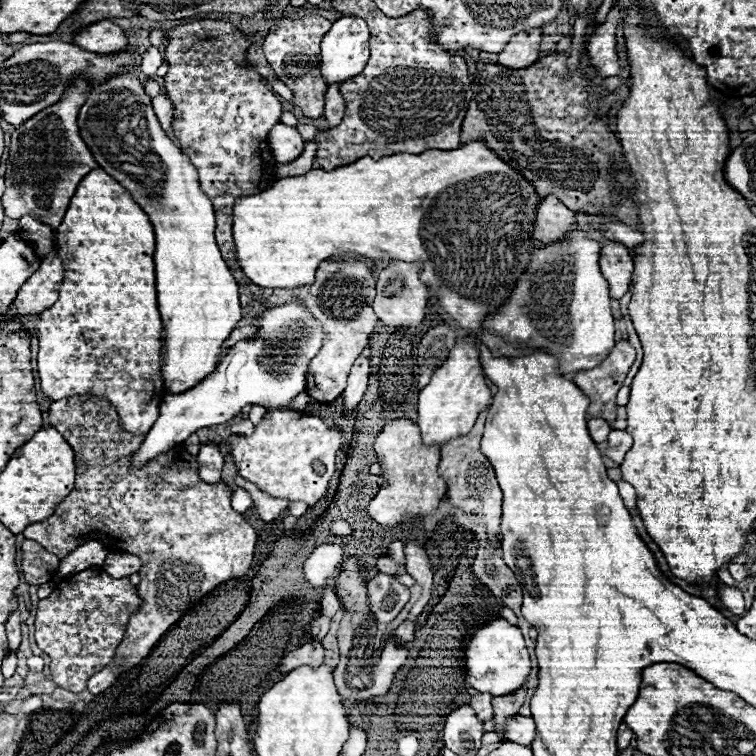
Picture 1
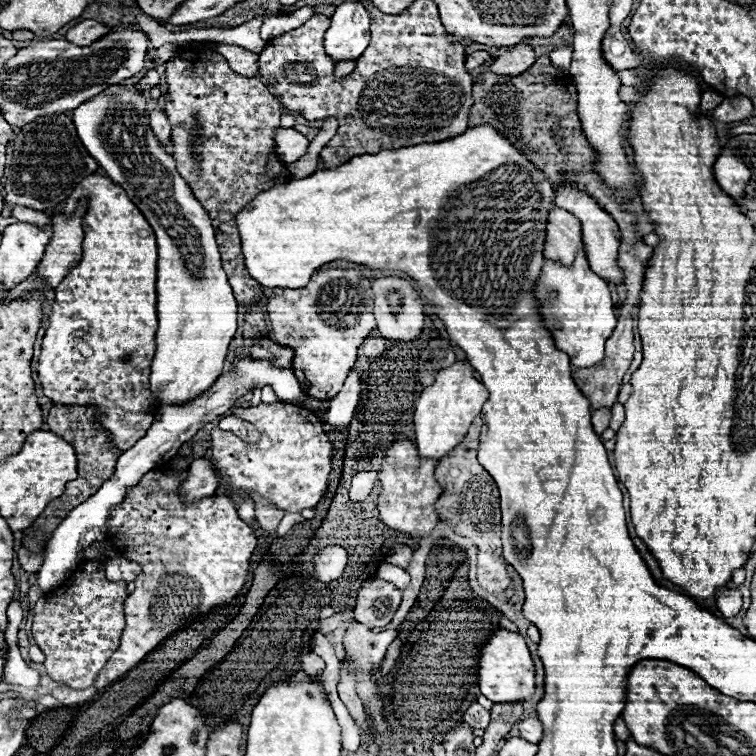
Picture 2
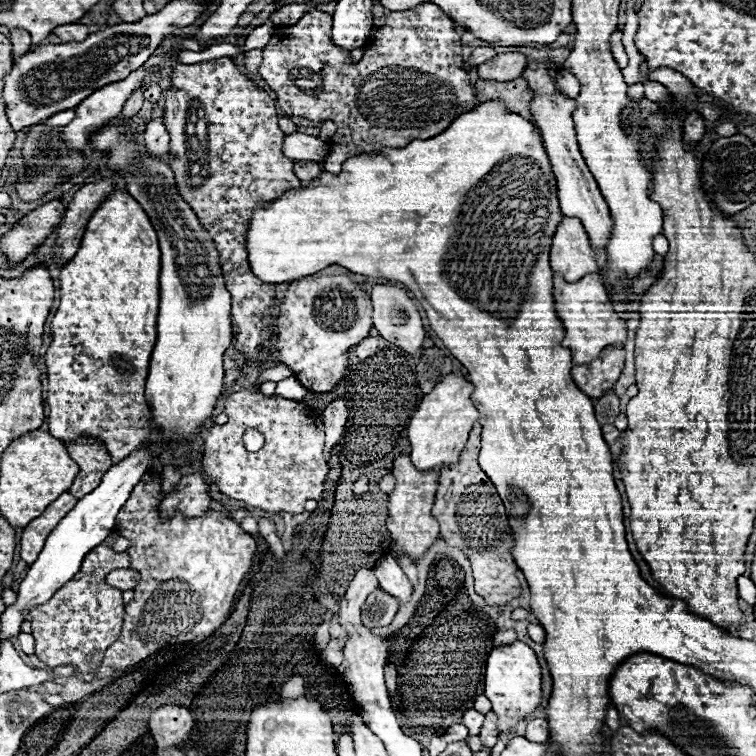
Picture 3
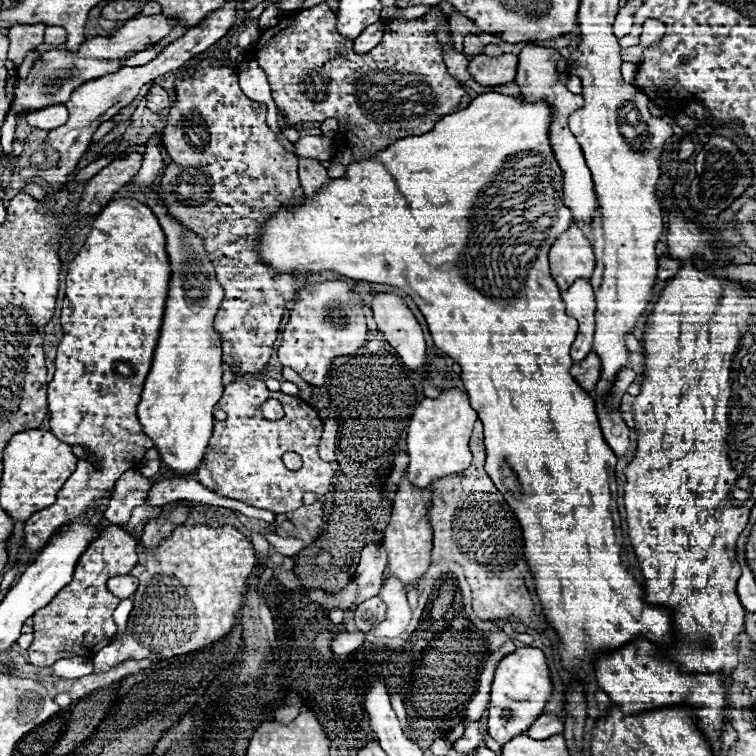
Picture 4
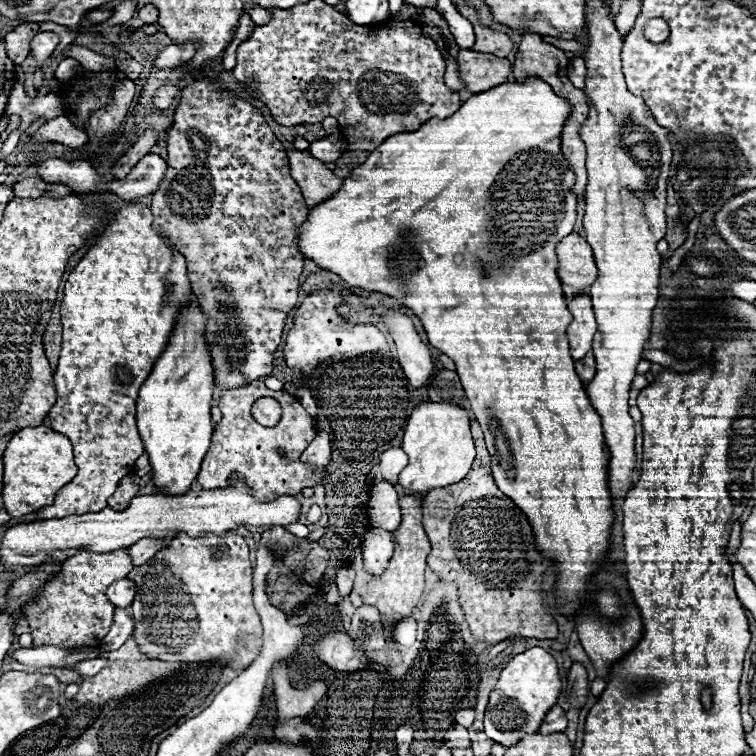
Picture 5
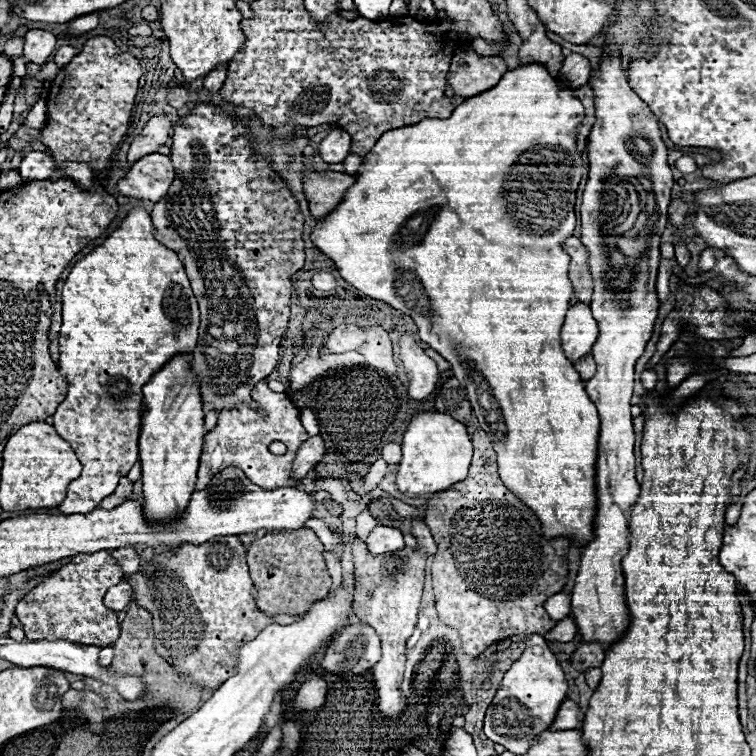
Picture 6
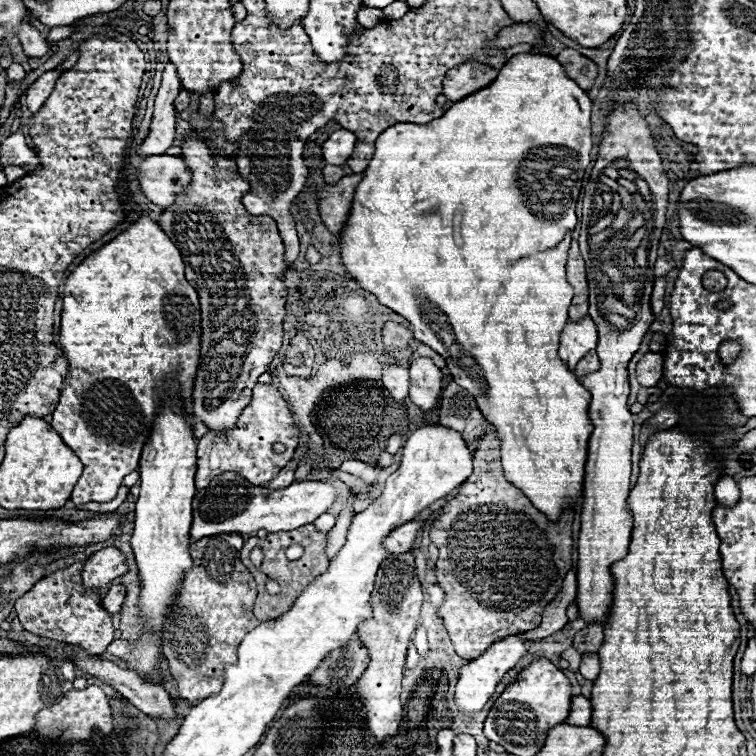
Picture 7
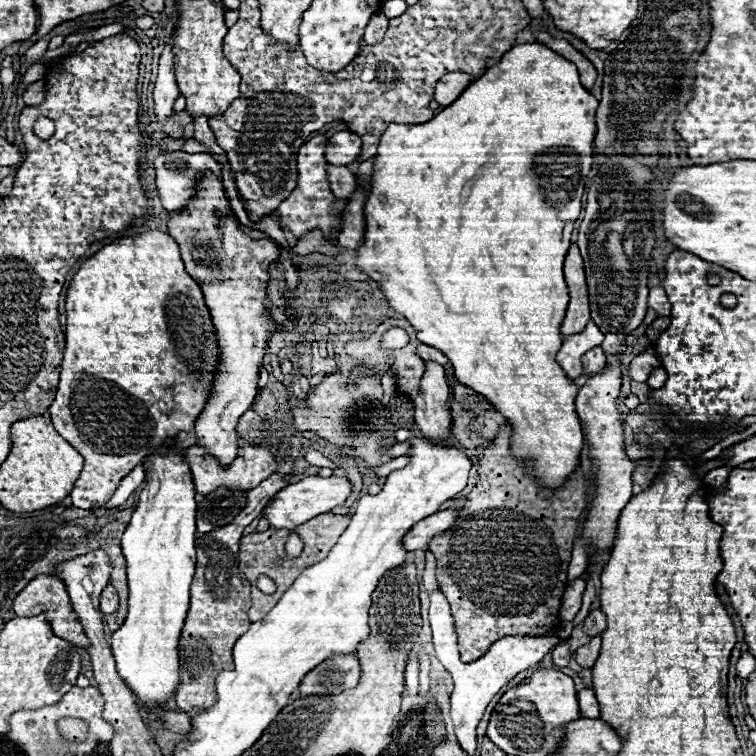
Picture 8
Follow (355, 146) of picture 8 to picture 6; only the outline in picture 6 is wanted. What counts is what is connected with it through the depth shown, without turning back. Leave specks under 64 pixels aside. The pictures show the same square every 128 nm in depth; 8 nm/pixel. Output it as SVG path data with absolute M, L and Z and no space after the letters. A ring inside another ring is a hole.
M336 128L320 142L318 152L324 162L338 164L338 162L344 162L344 158L350 154L350 146L352 146L352 136L344 130Z

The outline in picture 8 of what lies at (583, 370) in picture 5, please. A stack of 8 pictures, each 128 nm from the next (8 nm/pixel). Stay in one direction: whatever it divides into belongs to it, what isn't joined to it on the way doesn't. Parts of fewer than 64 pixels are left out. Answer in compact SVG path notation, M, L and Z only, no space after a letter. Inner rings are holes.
M600 346L588 350L588 352L582 356L582 364L584 364L584 372L588 372L588 374L600 372L600 370L606 366L606 354L604 354L604 350L602 350Z

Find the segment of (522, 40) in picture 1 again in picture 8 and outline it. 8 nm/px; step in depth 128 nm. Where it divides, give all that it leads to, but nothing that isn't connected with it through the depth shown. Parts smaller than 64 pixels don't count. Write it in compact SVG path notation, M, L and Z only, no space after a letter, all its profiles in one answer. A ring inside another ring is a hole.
M450 72L446 76L442 76L434 88L434 100L442 106L450 106L462 92L464 88L476 80L474 76L468 76L464 72Z

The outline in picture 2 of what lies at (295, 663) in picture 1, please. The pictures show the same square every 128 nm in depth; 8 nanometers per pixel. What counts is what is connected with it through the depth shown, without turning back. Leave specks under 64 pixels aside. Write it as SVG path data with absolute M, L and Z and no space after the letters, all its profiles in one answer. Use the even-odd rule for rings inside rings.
M312 652L302 658L302 670L304 670L308 676L318 676L318 674L322 674L324 666L326 666L324 660L322 660L320 656L312 654Z

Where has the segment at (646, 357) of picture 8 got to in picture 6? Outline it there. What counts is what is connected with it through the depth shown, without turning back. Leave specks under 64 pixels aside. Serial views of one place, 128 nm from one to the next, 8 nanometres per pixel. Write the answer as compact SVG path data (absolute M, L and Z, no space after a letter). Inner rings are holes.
M646 368L642 374L640 374L640 382L646 390L654 390L656 388L656 382L658 382L658 376L654 372L654 368Z

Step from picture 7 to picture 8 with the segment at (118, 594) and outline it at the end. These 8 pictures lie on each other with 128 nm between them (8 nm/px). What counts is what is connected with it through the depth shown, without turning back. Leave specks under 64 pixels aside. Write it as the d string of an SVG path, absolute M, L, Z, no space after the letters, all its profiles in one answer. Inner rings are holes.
M108 584L100 594L100 610L104 614L114 614L118 610L118 594L112 584Z

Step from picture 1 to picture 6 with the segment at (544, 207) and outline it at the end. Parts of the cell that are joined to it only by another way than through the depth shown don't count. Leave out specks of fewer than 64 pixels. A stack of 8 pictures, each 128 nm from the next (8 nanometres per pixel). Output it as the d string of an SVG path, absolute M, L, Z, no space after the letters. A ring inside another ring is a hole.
M576 236L564 240L564 248L570 254L572 262L568 268L570 280L574 284L574 296L582 304L590 304L592 300L592 276L588 270L588 252Z

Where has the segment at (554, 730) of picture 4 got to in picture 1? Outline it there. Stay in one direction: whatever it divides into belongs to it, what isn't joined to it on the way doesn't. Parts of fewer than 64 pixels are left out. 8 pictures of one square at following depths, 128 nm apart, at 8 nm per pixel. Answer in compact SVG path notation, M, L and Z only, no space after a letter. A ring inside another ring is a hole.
M512 716L506 722L506 734L510 742L518 742L522 746L530 746L536 736L536 726L530 716Z

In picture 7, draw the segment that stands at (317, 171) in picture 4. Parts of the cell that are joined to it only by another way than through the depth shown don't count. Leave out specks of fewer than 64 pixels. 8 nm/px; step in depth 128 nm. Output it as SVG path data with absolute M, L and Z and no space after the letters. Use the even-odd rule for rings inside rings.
M352 174L344 176L336 186L326 186L318 192L318 206L320 206L320 216L322 222L328 226L328 230L334 236L342 236L342 230L346 226L346 220L350 216L352 200L356 186L362 182L364 174Z

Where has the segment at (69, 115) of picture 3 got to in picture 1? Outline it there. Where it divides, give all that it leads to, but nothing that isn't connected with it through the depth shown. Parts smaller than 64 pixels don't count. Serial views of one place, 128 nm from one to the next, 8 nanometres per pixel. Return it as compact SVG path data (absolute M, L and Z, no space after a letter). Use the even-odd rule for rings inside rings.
M124 72L120 76L112 76L112 80L106 80L102 84L98 84L96 88L92 88L88 92L88 98L84 102L84 106L80 108L80 114L78 114L78 124L80 124L80 136L82 140L86 142L86 146L90 148L90 152L94 154L96 162L112 176L116 178L130 194L132 198L136 200L136 204L148 214L152 226L154 226L154 236L156 236L156 252L154 252L154 264L156 264L156 291L158 310L160 310L160 316L162 316L162 378L164 378L164 388L168 394L182 394L190 388L194 388L196 384L200 384L206 376L210 376L218 362L220 362L220 352L222 352L222 344L224 340L230 336L230 332L236 328L238 320L242 318L242 308L240 308L240 302L238 302L238 284L234 280L234 276L230 274L228 266L224 264L222 256L220 256L220 250L218 250L218 244L214 240L214 210L212 210L212 202L208 200L208 196L200 190L200 182L198 182L198 172L196 168L190 164L190 160L180 152L178 146L174 146L174 142L164 134L164 130L160 128L158 124L158 118L152 110L152 102L150 102L150 96L144 92L142 88L142 82L136 78L134 72Z

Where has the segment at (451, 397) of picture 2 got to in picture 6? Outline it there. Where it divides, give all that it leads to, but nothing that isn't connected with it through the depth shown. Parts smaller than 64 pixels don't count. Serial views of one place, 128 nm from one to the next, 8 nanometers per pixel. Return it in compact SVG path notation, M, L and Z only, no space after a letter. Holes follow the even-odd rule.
M440 412L420 414L418 418L412 418L408 430L404 432L402 462L396 474L396 486L408 498L420 498L448 490L452 484L468 476L470 460L472 460L472 442L462 422L456 422L452 416Z

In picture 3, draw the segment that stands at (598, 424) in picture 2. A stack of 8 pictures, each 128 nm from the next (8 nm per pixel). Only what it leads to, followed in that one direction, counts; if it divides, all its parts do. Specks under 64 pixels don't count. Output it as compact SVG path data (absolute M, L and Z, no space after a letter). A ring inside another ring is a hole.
M614 390L604 392L604 396L600 396L596 400L596 418L598 422L604 424L612 424L620 414L620 398L616 396Z

